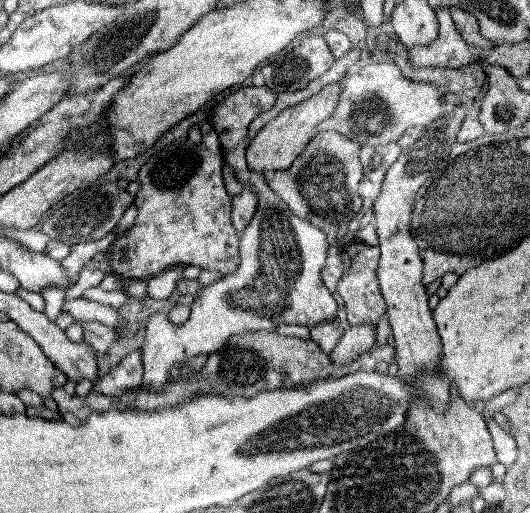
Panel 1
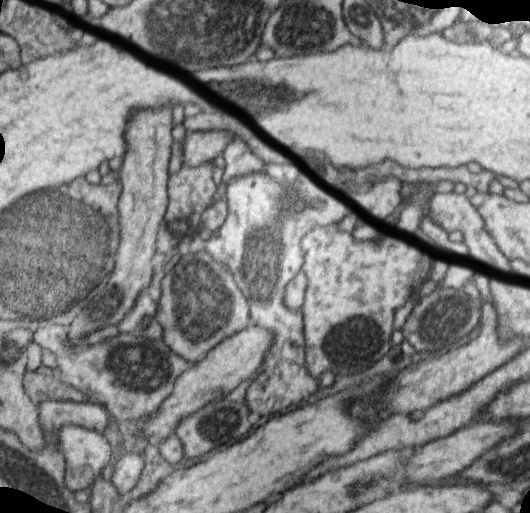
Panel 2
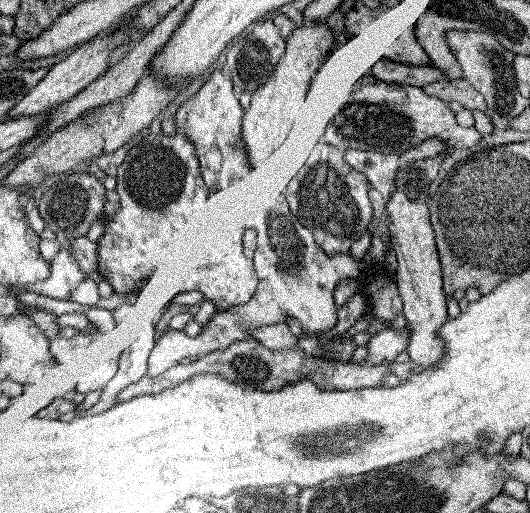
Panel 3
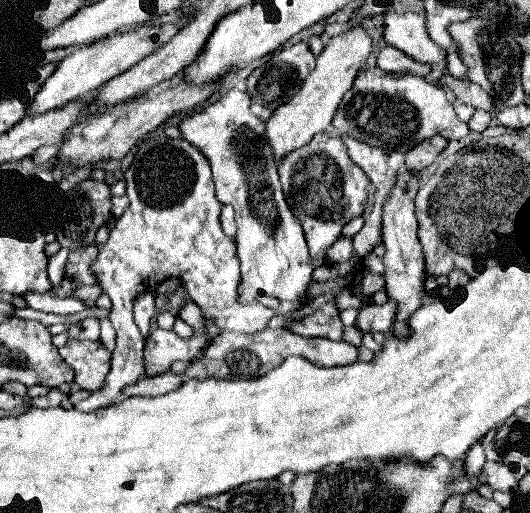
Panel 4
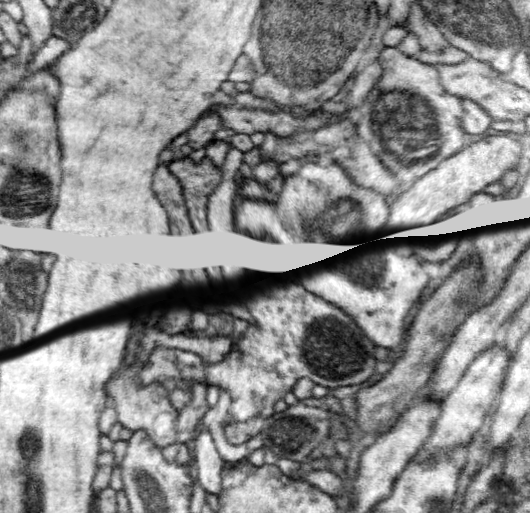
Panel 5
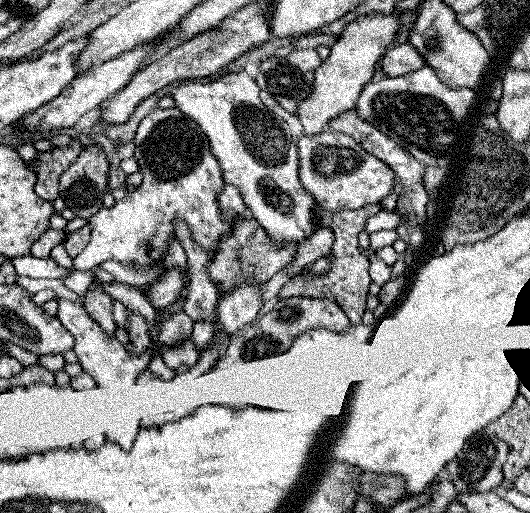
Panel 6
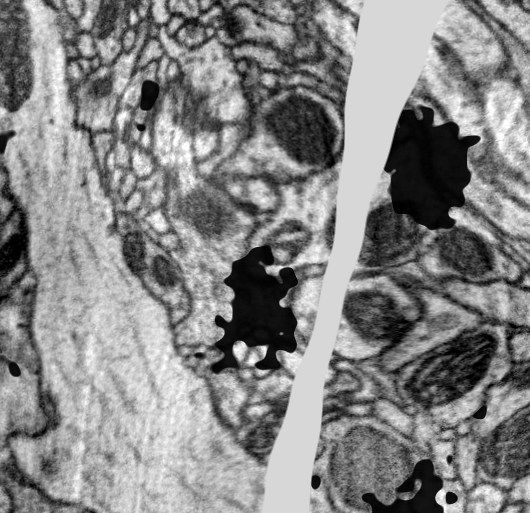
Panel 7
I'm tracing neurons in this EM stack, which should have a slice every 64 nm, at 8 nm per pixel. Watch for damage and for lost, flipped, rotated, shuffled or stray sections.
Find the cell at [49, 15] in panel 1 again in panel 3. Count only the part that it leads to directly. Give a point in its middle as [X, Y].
[85, 21]

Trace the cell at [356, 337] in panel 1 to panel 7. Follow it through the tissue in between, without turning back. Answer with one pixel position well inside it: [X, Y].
[230, 394]

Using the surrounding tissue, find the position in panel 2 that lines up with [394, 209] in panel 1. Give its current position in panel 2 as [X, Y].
[135, 267]

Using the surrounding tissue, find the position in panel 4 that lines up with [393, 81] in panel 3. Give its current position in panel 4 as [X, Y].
[400, 71]

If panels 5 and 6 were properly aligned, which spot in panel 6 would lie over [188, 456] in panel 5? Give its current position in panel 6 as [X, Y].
[49, 288]

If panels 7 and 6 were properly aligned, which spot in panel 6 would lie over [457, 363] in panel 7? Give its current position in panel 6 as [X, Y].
[411, 122]

